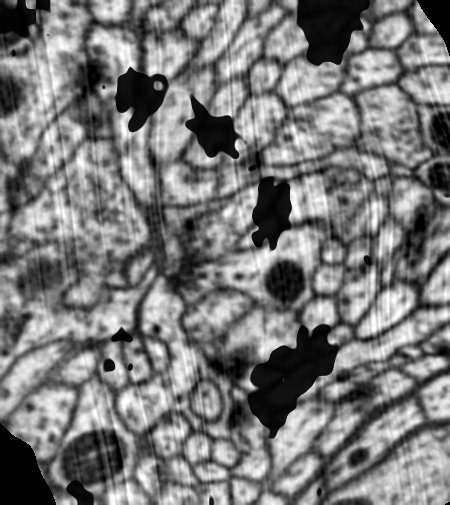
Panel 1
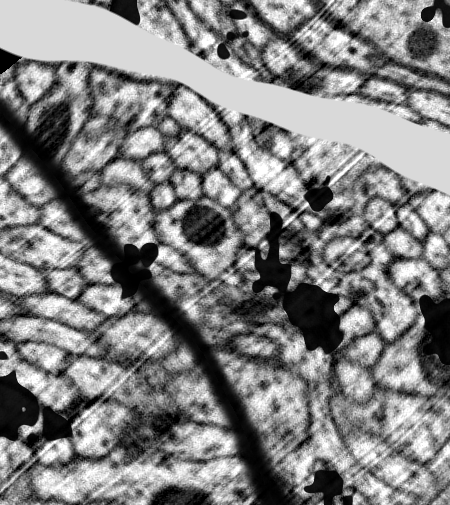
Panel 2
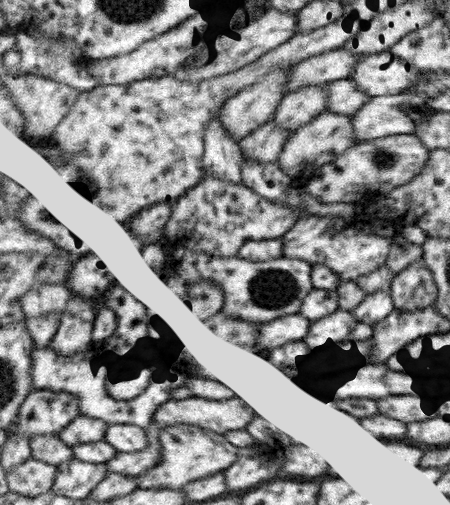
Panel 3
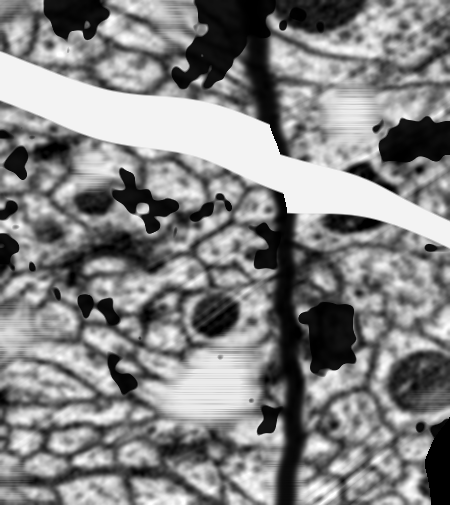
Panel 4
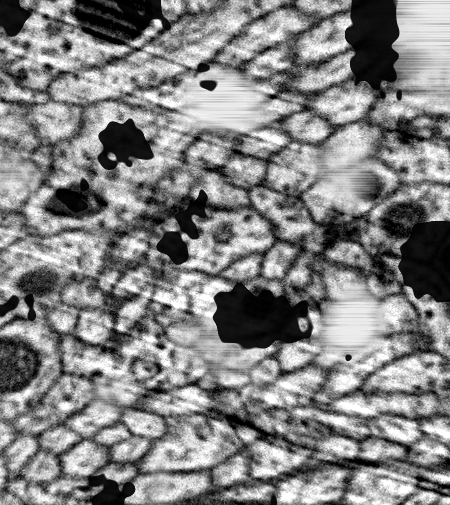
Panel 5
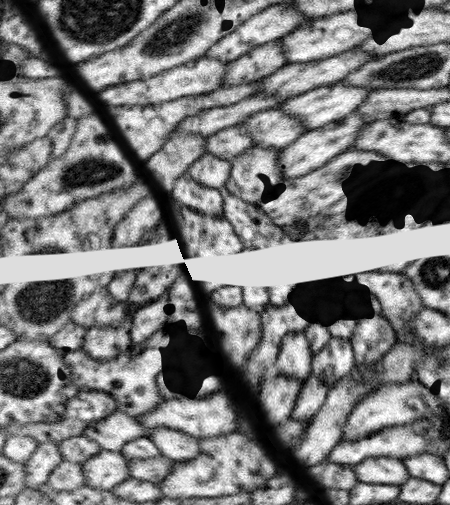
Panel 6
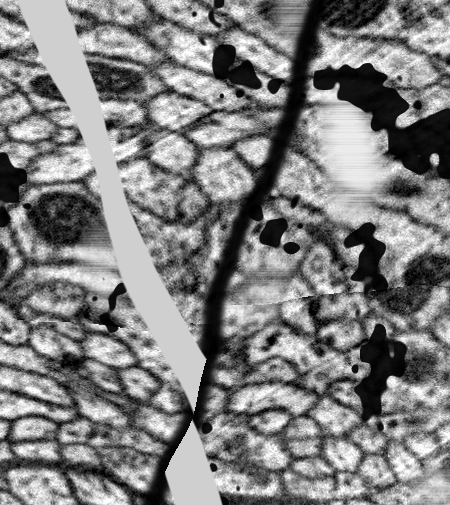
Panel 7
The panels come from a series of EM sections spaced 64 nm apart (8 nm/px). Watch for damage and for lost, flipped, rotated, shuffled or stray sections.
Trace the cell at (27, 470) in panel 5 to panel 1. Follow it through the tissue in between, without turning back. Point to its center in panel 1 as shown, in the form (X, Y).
(178, 503)

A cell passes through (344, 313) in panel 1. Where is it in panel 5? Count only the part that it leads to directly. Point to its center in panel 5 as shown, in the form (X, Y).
(296, 354)

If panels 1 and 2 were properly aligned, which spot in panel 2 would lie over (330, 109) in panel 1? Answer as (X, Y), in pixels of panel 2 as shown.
(60, 220)

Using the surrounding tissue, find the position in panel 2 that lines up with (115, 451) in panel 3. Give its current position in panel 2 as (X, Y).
(396, 207)

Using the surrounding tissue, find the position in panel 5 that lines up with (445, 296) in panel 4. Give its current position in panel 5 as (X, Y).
(0, 281)

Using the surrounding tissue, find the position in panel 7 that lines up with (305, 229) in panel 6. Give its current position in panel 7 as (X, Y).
(163, 236)

